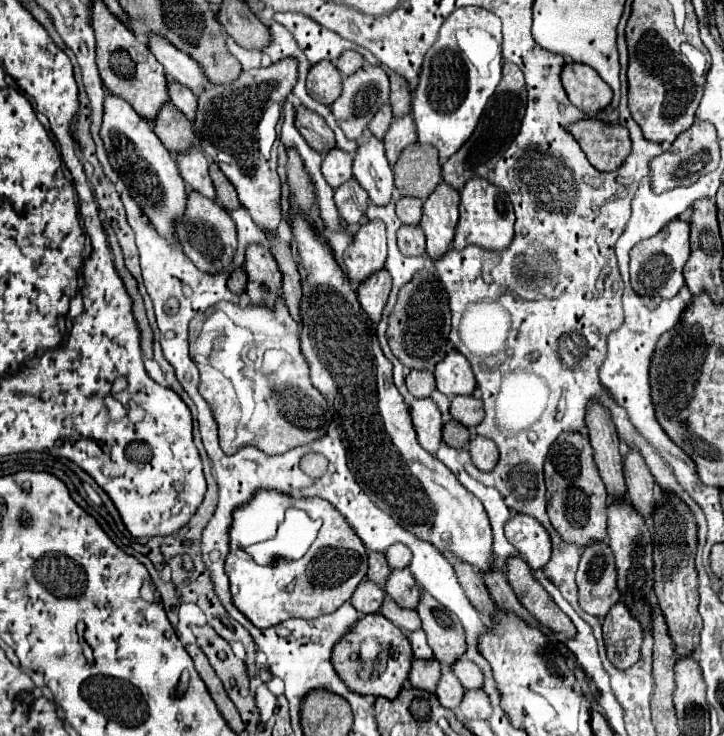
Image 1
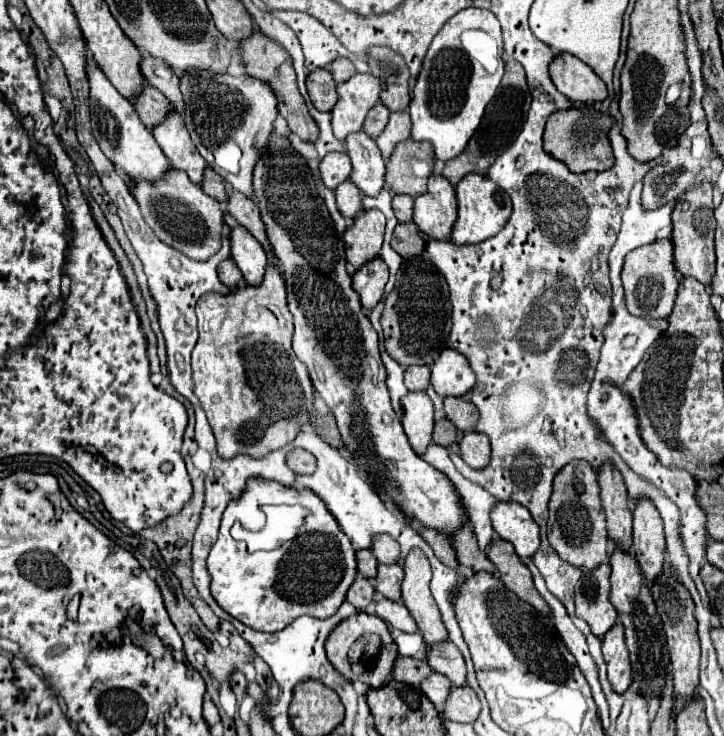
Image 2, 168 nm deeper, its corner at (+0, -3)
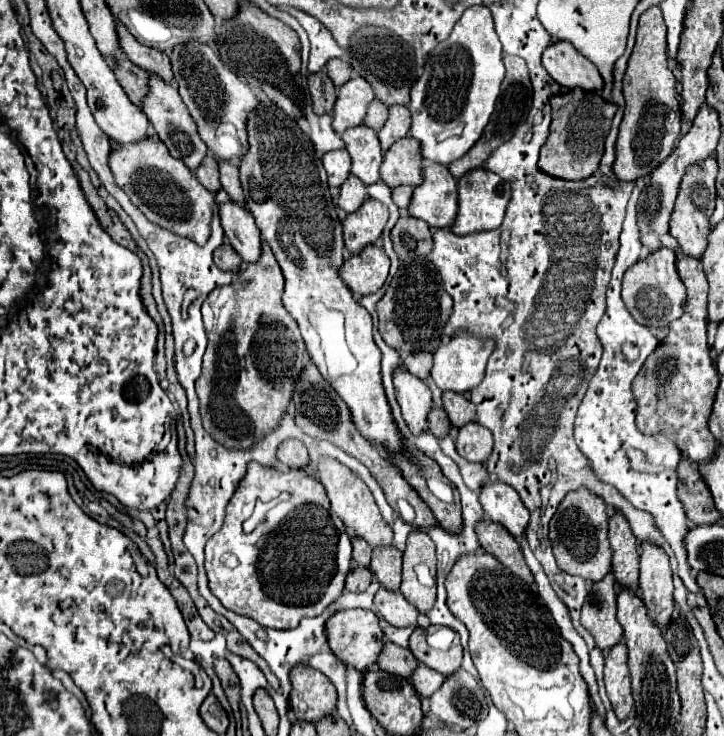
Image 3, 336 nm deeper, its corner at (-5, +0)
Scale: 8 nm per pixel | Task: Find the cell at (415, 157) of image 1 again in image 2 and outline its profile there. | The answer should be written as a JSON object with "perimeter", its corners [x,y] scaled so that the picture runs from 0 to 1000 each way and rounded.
{"perimeter":[[[564,189],[547,197],[533,224],[533,251],[544,262],[580,260],[569,262],[569,268],[577,268],[583,260],[588,260],[591,240],[597,238],[597,221],[597,197]]]}

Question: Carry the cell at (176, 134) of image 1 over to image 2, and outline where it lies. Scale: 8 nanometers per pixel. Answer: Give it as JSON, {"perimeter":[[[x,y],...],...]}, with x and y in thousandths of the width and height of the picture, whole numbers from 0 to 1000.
{"perimeter":[[[202,115],[196,129],[182,140],[196,162],[196,167],[204,175],[213,175],[215,170],[221,170],[227,162],[235,159],[235,154],[240,154],[238,140],[210,115]]]}

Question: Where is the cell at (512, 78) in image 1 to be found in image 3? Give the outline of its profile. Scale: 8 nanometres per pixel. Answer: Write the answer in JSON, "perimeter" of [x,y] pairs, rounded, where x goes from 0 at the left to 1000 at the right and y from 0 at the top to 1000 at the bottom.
{"perimeter":[[[695,76],[695,87],[700,92],[698,109],[692,114],[692,130],[686,136],[681,160],[675,163],[675,171],[670,174],[670,182],[664,185],[664,193],[659,193],[659,198],[653,198],[653,204],[648,204],[648,209],[642,209],[642,215],[634,215],[631,220],[626,220],[626,226],[620,226],[620,234],[626,236],[626,242],[637,242],[645,231],[653,228],[664,228],[670,215],[675,215],[675,209],[692,198],[692,193],[700,193],[709,185],[709,177],[725,166],[725,155],[733,147],[733,133],[736,133],[736,120],[733,120],[733,109],[731,109],[731,98],[728,90],[722,84],[722,79],[714,76]]]}

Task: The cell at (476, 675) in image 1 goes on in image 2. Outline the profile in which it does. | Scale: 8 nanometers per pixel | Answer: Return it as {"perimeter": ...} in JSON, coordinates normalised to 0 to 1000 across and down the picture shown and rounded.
{"perimeter":[[[622,871],[613,874],[608,882],[599,876],[591,885],[588,895],[591,895],[591,904],[599,912],[616,917],[624,931],[630,931],[630,933],[644,931],[644,901],[641,901],[641,893],[630,882],[630,876],[624,876]]]}

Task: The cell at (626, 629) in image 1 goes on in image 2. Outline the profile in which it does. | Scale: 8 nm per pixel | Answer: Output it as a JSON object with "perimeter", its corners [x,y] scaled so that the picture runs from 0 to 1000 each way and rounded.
{"perimeter":[[[851,846],[831,865],[831,890],[840,904],[840,925],[845,928],[851,942],[862,942],[873,928],[873,904],[862,871],[862,852],[856,846]]]}

